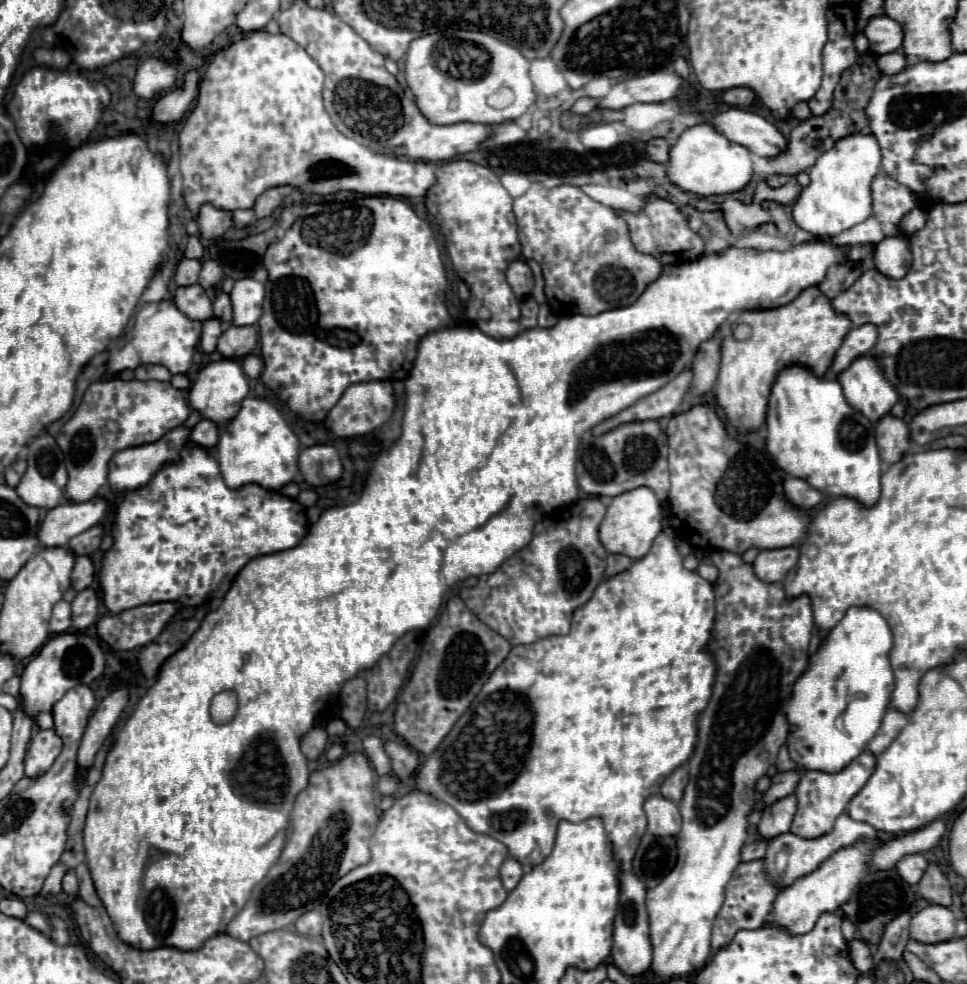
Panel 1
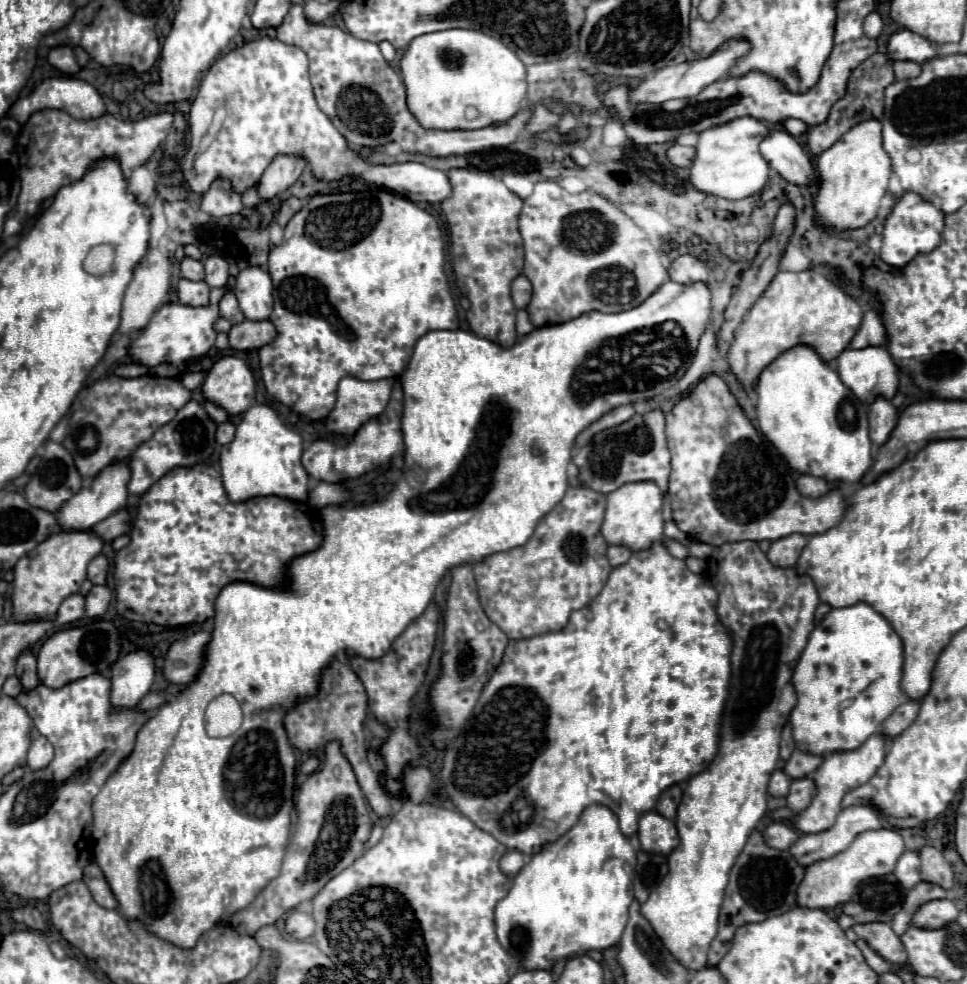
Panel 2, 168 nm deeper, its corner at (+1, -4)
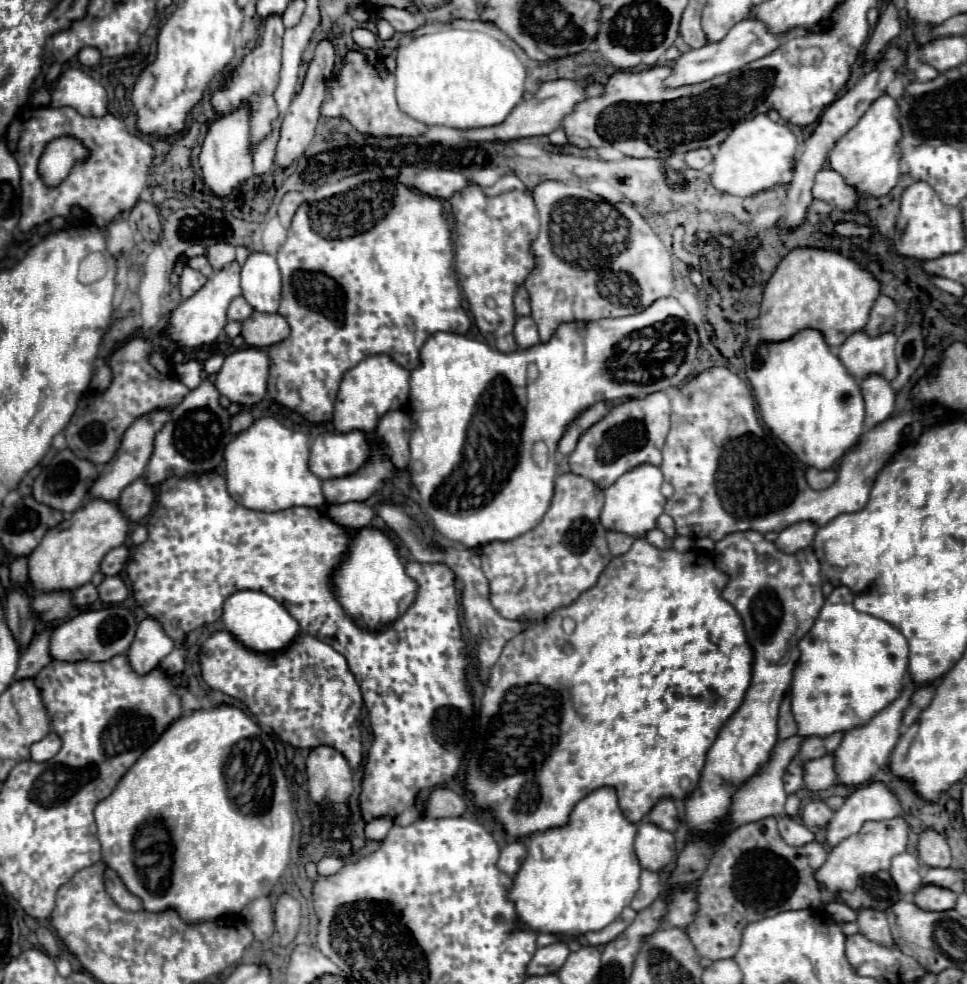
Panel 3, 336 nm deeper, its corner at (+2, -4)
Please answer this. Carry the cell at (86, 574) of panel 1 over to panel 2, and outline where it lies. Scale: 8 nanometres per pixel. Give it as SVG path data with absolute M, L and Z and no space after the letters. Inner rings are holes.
M95 556L91 562L89 562L89 568L87 568L87 578L93 582L93 584L105 584L107 580L107 558L105 556Z

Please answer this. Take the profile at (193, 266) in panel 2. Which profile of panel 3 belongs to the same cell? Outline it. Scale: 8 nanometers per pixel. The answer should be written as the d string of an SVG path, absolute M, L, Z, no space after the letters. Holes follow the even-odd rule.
M196 256L196 258L192 258L192 260L188 260L188 266L190 268L194 268L194 270L200 270L204 276L212 276L214 274L214 270L212 270L212 266L210 266L210 262L206 260L206 256Z

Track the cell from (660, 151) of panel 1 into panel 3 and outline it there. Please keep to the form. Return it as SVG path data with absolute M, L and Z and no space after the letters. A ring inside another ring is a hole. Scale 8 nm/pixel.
M698 148L698 150L686 154L686 164L690 168L706 168L712 164L712 160L714 160L714 154L710 148Z

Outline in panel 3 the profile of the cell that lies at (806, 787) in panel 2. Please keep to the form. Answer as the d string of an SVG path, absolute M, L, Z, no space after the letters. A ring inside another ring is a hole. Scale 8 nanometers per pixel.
M826 754L822 758L814 758L804 762L804 780L806 788L812 792L826 790L836 782L836 760L834 754Z

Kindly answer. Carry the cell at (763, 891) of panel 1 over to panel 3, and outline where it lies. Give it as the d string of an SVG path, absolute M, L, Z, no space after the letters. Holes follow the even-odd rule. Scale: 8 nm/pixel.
M774 818L744 824L728 834L696 886L698 910L686 926L696 952L710 960L732 958L740 948L746 924L784 910L818 908L822 898L814 872L826 862L828 852L830 848L822 842L808 842L804 846L786 844L778 834Z

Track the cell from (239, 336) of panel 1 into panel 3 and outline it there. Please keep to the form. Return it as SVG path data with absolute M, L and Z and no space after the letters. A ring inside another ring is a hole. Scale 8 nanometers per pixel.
M254 312L250 318L242 322L242 336L248 346L268 348L290 334L290 326L280 314L264 314Z

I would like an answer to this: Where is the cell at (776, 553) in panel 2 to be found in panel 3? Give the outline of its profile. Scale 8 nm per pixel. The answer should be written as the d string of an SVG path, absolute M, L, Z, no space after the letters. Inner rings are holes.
M798 522L798 524L792 524L788 528L784 528L780 534L778 534L778 540L776 540L776 546L782 550L782 552L798 552L806 546L812 544L814 540L814 534L816 534L818 526L814 522Z

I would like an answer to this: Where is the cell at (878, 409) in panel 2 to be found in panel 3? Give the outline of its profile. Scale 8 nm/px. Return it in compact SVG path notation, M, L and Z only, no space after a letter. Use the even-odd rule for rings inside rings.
M868 374L862 382L862 396L866 406L866 428L874 428L876 424L884 422L892 410L894 410L894 390L890 388L890 382L884 380L880 374Z

